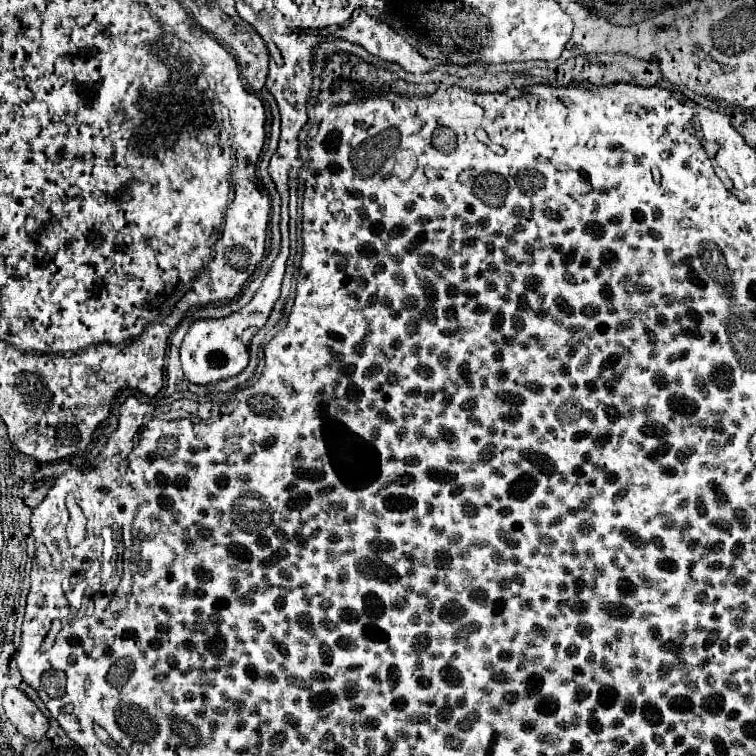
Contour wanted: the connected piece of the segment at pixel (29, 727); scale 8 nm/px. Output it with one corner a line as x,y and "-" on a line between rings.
6,687
8,719
28,739
40,741
48,729
48,717
34,705
34,701
18,687

